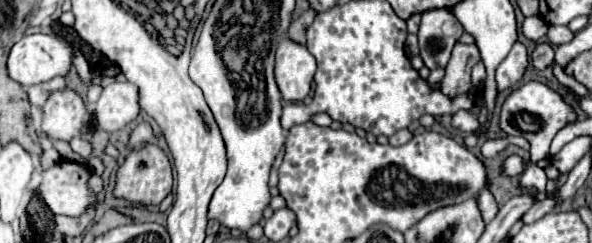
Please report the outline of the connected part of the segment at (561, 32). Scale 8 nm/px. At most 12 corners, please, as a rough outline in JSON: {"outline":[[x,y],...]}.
{"outline":[[549,26],[547,38],[553,46],[573,40],[567,26]]}

